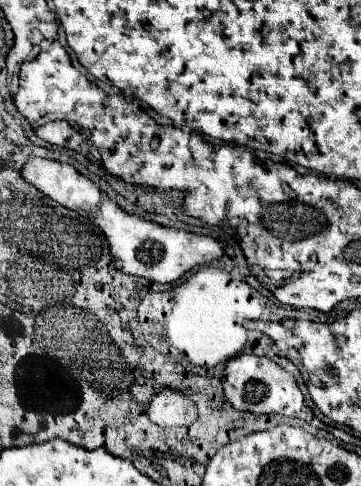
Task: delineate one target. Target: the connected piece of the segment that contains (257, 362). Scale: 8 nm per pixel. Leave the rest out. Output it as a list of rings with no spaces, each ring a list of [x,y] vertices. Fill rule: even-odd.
[[[247,353],[233,357],[225,367],[223,391],[235,409],[251,411],[257,415],[281,413],[281,415],[289,415],[289,417],[299,417],[317,429],[327,429],[327,425],[321,419],[315,419],[311,407],[305,403],[295,377],[291,373],[287,373],[283,367],[279,367],[269,357],[257,357],[257,355],[247,355]]]

